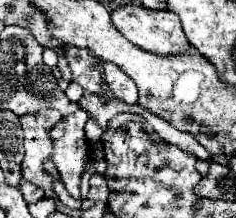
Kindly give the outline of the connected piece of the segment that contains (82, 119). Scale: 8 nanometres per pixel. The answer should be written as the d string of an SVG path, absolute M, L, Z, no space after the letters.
M78 111L75 113L75 119L70 114L50 129L50 137L54 141L52 161L56 169L60 171L62 183L66 185L68 193L74 199L80 197L80 175L90 155L88 151L90 147L88 147L88 139L84 131L88 120L85 116L85 112Z

